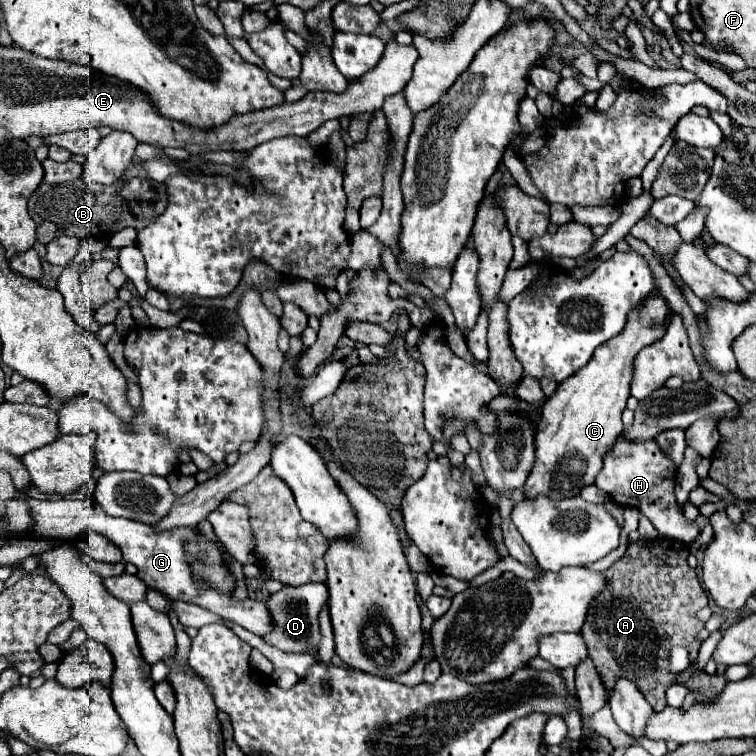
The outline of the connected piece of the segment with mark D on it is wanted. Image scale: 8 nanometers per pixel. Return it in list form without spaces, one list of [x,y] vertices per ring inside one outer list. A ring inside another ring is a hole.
[[[305,583],[299,587],[285,587],[265,601],[273,629],[263,635],[263,639],[271,645],[281,649],[283,653],[315,653],[321,645],[321,627],[319,627],[319,613],[327,605],[329,591],[325,583]]]

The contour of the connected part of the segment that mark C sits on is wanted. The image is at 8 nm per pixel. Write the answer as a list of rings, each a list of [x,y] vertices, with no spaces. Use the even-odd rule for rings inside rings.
[[[661,295],[647,299],[639,311],[631,313],[627,327],[615,337],[595,349],[591,363],[565,379],[557,391],[547,397],[535,435],[535,465],[523,485],[525,499],[547,495],[561,501],[577,497],[583,487],[593,485],[601,471],[603,455],[623,433],[621,413],[629,399],[629,383],[633,375],[633,359],[645,347],[655,343],[669,323],[669,307]]]

